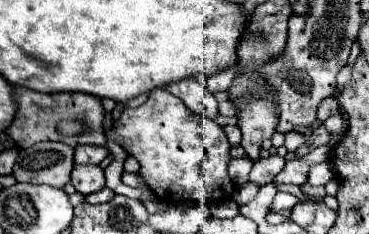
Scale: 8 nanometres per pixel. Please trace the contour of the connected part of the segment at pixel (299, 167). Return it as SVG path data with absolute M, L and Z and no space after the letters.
M320 146L320 148L312 150L310 154L302 156L302 158L294 158L294 160L286 162L284 170L276 176L278 182L302 186L302 184L308 180L308 170L310 170L314 164L322 162L320 156L324 156L324 160L328 160L328 154L330 154L330 146Z

